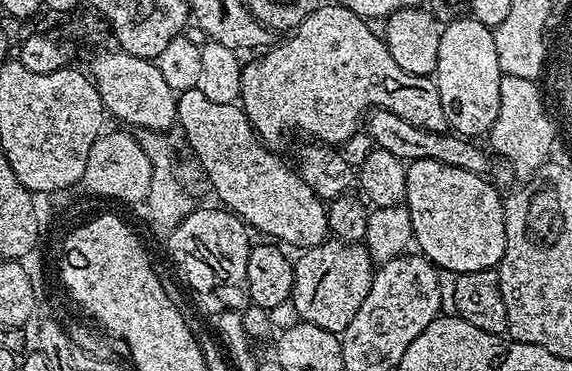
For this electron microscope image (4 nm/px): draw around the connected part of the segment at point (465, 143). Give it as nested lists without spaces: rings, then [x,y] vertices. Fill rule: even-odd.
[[[373,109],[368,112],[363,127],[380,150],[395,153],[395,157],[399,157],[406,164],[415,161],[439,161],[440,163],[455,165],[456,168],[467,169],[468,172],[477,174],[486,172],[486,153],[481,148],[471,144],[474,142],[462,136],[439,131],[427,131],[422,127],[416,127],[407,121],[403,121],[395,113],[380,109]]]

